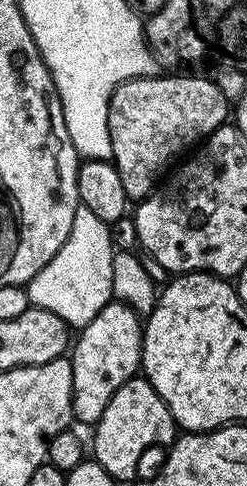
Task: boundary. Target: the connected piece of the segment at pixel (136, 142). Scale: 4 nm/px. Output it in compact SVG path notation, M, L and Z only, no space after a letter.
M159 75L127 80L117 85L111 96L111 160L117 174L121 174L121 186L125 186L125 194L131 202L146 200L164 173L172 167L174 156L182 157L188 149L206 140L213 130L229 120L227 96L213 81L203 76Z

